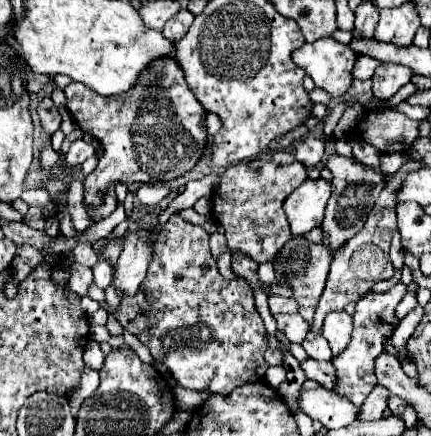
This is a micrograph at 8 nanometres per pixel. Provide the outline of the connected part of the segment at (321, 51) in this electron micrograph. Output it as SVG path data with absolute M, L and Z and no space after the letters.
M322 37L316 43L304 43L292 53L292 61L312 77L316 87L328 91L332 97L342 97L352 85L352 67L356 63L356 55L348 45L342 45L332 37Z

